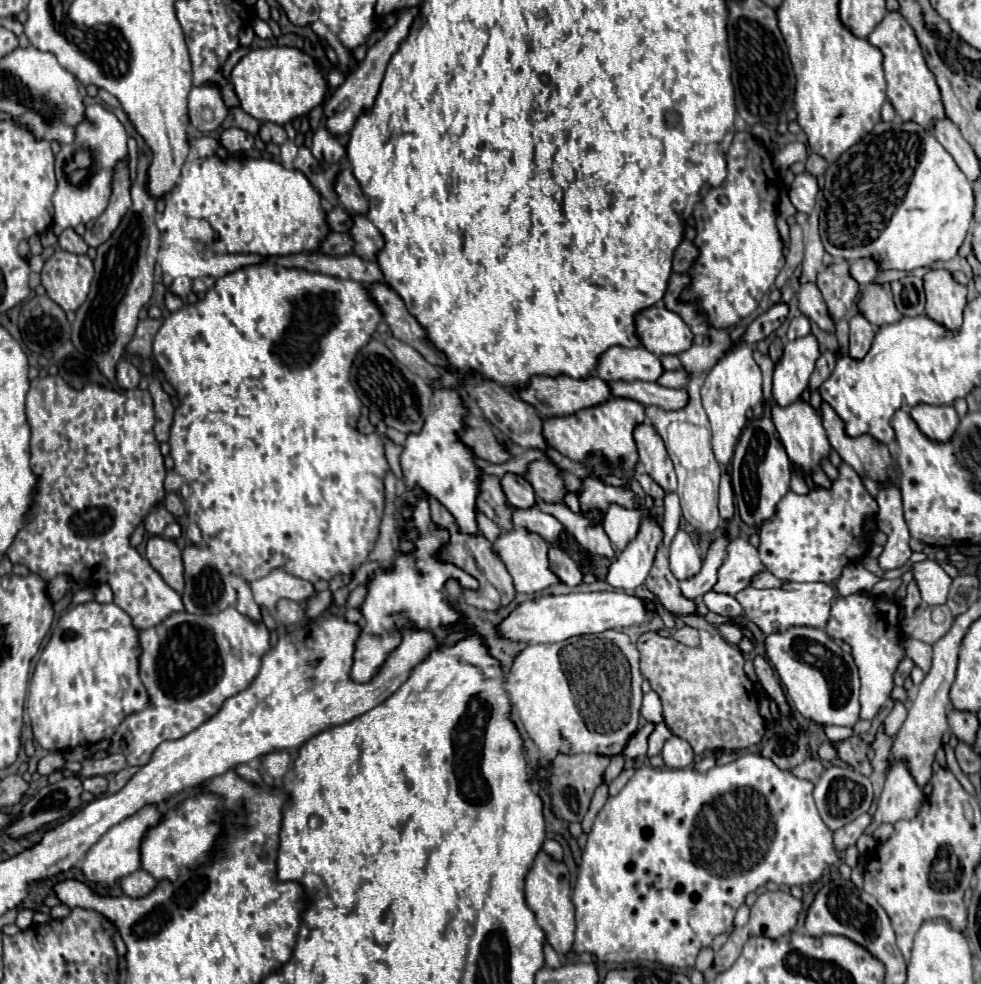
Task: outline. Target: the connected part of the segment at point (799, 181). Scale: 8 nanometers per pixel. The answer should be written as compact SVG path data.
M801 172L795 176L791 190L789 190L789 198L793 202L793 206L797 208L797 212L811 212L815 206L815 196L819 192L819 184L817 178L809 172Z

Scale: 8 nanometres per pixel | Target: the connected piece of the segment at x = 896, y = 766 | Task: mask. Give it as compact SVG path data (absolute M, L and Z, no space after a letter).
M893 762L893 766L887 772L885 788L879 796L877 812L873 814L873 820L867 828L867 834L885 822L895 824L897 820L915 818L923 800L925 800L925 794L915 784L915 780L911 780L907 764L905 762Z

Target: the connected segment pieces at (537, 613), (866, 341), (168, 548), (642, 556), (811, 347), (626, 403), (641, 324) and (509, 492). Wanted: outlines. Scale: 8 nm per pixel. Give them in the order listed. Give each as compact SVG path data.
M562 582L544 590L541 598L521 602L503 622L499 622L497 634L505 640L539 644L539 642L563 642L571 636L597 634L609 628L623 628L631 624L647 622L651 612L637 596L623 592L589 592L584 593L578 587L570 587Z
M855 314L849 322L849 358L855 358L855 360L861 360L871 344L873 344L873 338L875 338L875 326L869 324L867 320L863 320L863 316Z
M151 536L147 540L147 560L175 592L183 592L183 560L173 540Z
M645 516L639 534L627 544L623 552L619 552L609 566L607 582L615 588L633 590L641 586L651 570L655 554L663 542L663 528L655 516Z
M813 334L785 344L783 356L773 372L770 408L771 404L787 406L803 394L819 354L819 342Z
M611 396L603 404L579 410L569 416L553 416L543 420L543 438L545 442L561 452L563 456L585 462L589 454L597 452L601 454L613 468L633 468L639 460L635 440L633 440L633 428L645 420L645 410L635 400L627 398L615 398Z
M657 302L635 314L635 334L655 356L679 354L691 346L693 334L679 314Z
M505 474L501 478L501 488L505 492L507 502L513 508L531 508L535 506L535 494L531 492L531 484L517 474Z

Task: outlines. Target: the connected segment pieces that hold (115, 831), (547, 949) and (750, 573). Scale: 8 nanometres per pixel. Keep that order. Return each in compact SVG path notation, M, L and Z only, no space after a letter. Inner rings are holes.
M149 804L149 806L143 806L139 812L135 812L133 816L125 818L123 822L119 822L117 826L109 828L101 838L99 842L95 842L89 852L85 854L83 862L81 862L81 870L85 874L85 878L89 882L99 882L99 884L107 884L107 886L113 886L119 878L135 872L141 868L141 840L145 836L145 832L153 826L157 826L163 818L163 810L161 810L161 804Z
M549 942L543 944L543 952L545 952L545 964L547 964L549 968L559 968L559 966L561 966L561 958L559 958L559 954L551 948Z
M735 538L727 544L727 556L717 572L717 582L713 586L715 592L737 594L739 590L751 584L751 578L765 570L759 560L759 552L743 538Z

